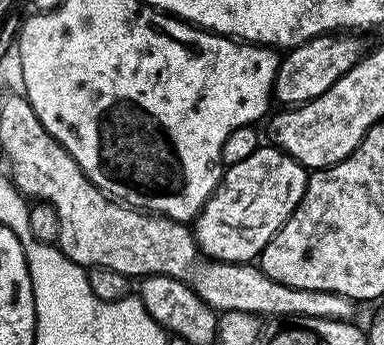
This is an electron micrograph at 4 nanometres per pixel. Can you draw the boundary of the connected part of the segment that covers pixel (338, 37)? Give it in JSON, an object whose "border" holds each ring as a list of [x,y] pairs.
{"border":[[[338,32],[322,34],[318,38],[309,38],[304,44],[293,47],[290,54],[278,63],[276,80],[274,81],[274,98],[282,101],[283,107],[302,106],[305,102],[311,102],[314,98],[324,96],[340,76],[347,74],[362,57],[361,37],[350,32]]]}

